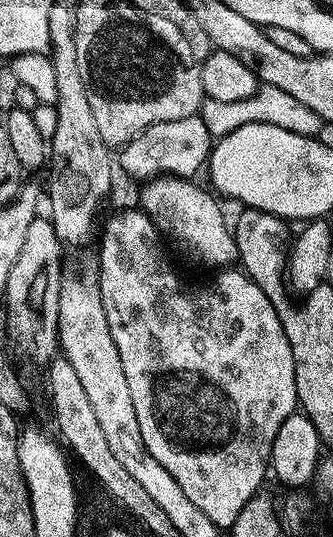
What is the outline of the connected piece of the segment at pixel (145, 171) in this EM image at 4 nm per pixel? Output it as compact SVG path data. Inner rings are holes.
M199 116L182 119L179 122L156 123L142 135L125 145L119 155L118 164L134 178L156 178L174 175L182 179L193 179L211 159L214 139L205 122Z

